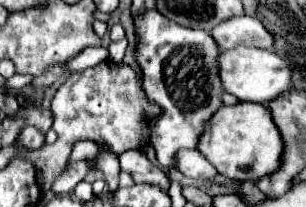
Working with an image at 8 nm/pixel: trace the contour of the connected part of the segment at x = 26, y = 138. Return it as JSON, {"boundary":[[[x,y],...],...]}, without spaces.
{"boundary":[[[27,126],[27,128],[21,130],[21,134],[19,134],[17,140],[19,140],[23,146],[27,146],[27,148],[41,148],[43,142],[45,142],[45,136],[43,136],[37,128]]]}

